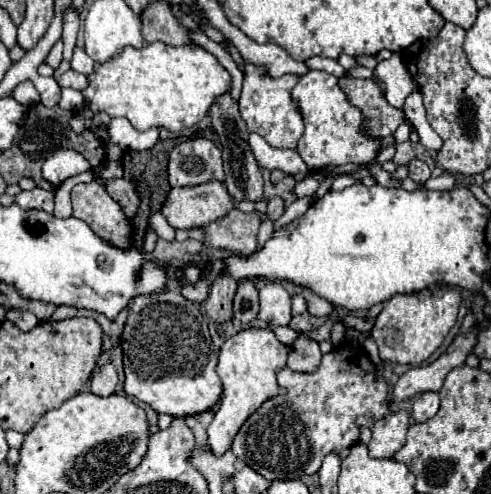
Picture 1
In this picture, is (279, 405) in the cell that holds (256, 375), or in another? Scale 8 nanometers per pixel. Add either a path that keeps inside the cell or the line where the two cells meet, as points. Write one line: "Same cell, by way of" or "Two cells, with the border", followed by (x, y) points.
Two cells, with the border (232, 449), (232, 442), (240, 431), (242, 424), (266, 400), (285, 393), (285, 389), (278, 386), (276, 372), (286, 366)

